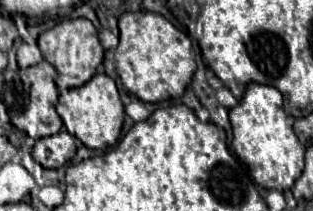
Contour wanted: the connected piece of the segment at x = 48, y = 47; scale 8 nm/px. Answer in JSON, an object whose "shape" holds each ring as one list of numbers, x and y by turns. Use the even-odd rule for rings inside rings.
{"shape":[[86,18,63,19,52,29,38,37,42,55,58,73,57,87,61,89,82,87,92,79,98,65,104,59,104,49,96,35,96,27]]}

